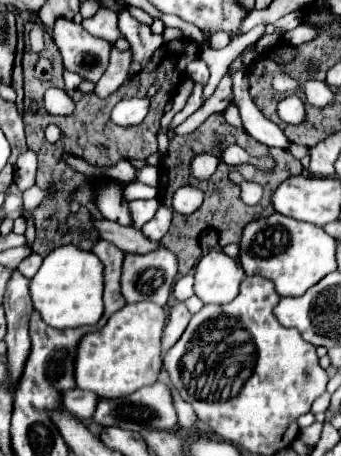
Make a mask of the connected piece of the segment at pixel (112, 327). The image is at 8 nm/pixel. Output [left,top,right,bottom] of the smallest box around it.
[76,302,166,398]

